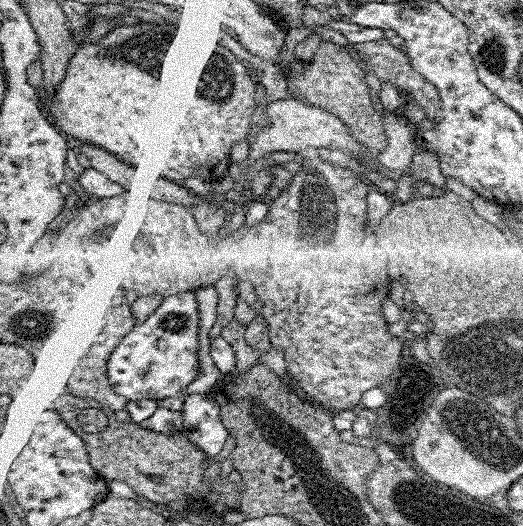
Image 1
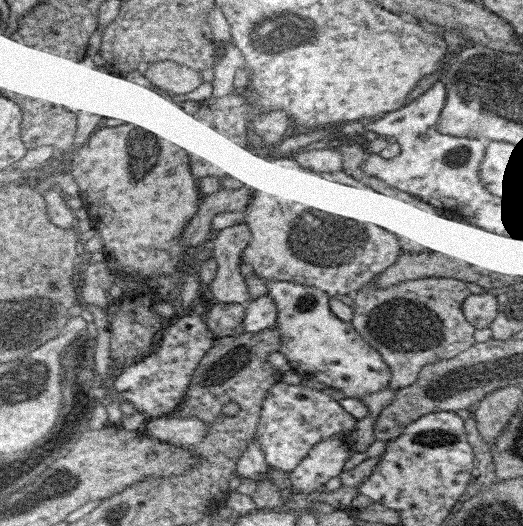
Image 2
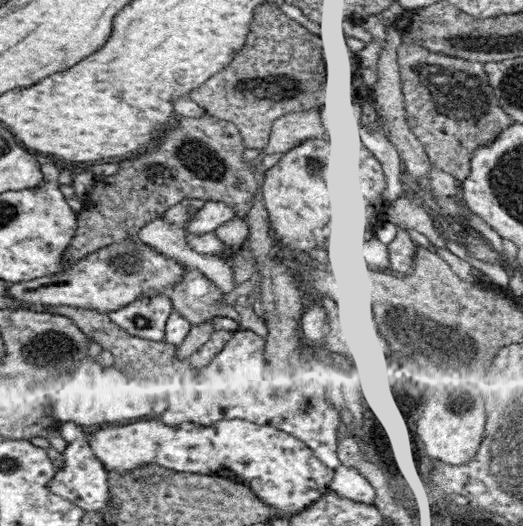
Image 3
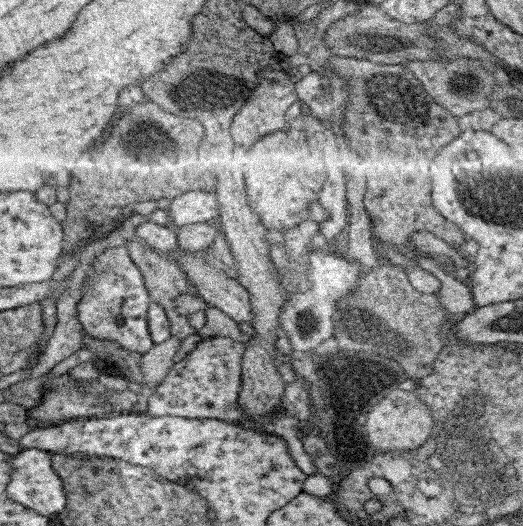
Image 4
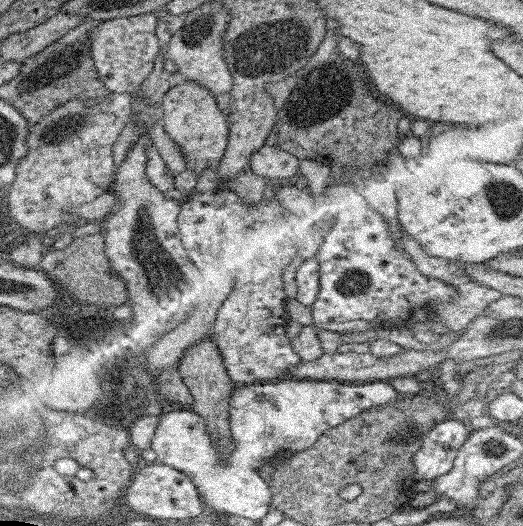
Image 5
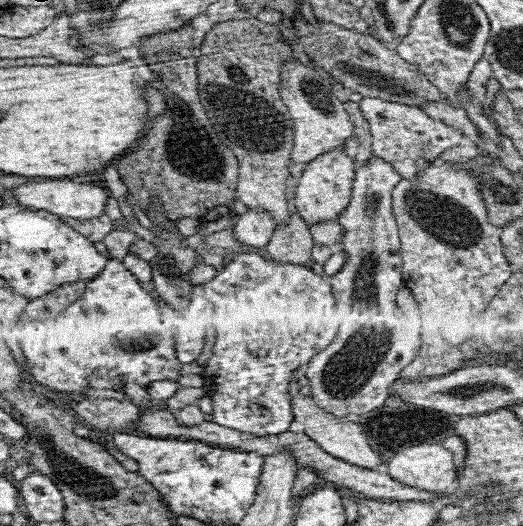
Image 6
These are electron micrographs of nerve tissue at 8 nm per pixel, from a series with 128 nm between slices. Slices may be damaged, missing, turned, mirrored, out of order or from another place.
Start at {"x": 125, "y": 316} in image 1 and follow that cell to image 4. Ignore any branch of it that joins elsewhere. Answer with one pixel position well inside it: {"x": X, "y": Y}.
{"x": 12, "y": 336}

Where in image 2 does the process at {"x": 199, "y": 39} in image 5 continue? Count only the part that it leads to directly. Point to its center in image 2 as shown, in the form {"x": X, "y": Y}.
{"x": 171, "y": 77}

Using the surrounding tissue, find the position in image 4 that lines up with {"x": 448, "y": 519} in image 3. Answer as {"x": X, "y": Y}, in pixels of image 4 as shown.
{"x": 407, "y": 518}

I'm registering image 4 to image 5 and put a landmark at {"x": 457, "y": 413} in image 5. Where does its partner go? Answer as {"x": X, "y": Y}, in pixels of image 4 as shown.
{"x": 0, "y": 442}

